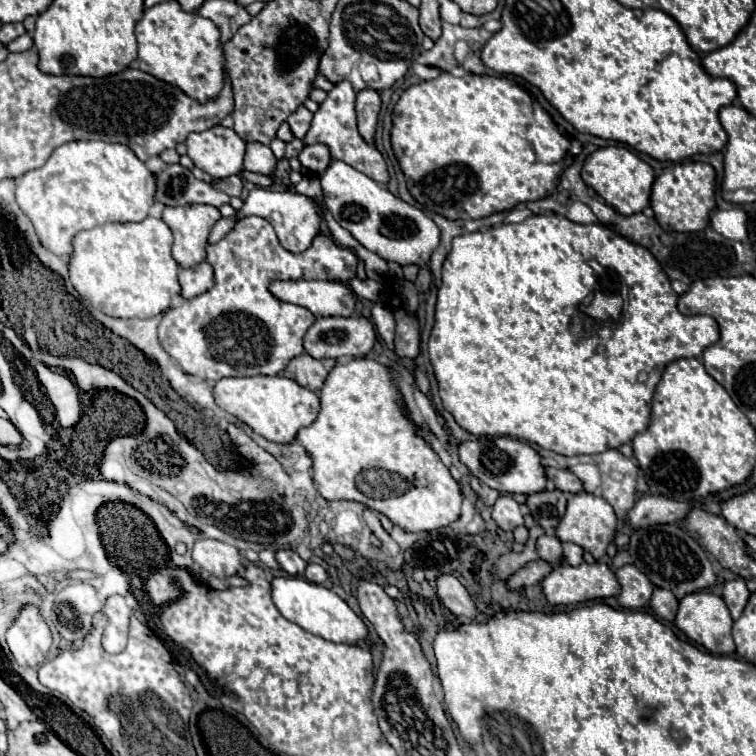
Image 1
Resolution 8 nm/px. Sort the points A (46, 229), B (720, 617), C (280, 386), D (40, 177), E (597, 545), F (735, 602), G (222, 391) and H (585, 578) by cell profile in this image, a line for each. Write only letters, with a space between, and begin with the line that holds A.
A D
B
C G
E
F
H

